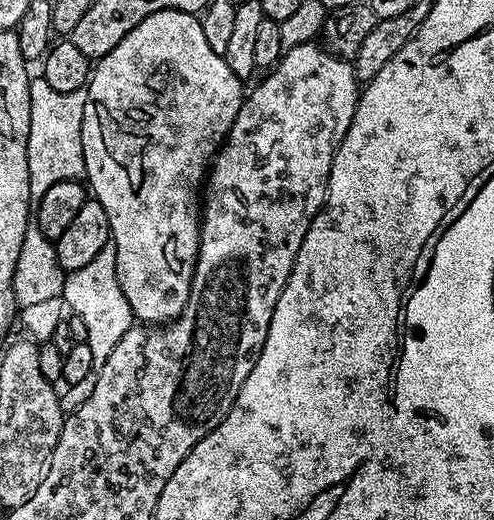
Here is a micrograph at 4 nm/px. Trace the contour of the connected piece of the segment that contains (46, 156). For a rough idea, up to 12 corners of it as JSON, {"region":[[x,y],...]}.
{"region":[[30,83],[30,197],[85,172],[87,90]]}

